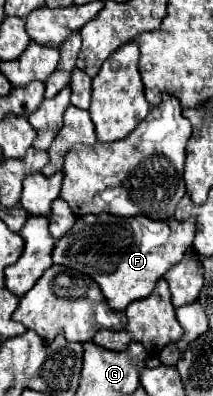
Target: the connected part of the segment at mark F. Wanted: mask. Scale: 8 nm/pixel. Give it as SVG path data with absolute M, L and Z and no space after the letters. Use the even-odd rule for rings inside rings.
M107 212L103 216L77 216L71 232L55 242L53 264L63 264L89 274L101 286L107 304L113 310L125 310L133 300L143 300L151 294L157 280L185 256L187 248L193 244L193 236L195 220L147 220L145 216L131 216L131 220L123 220L121 216L107 216Z

